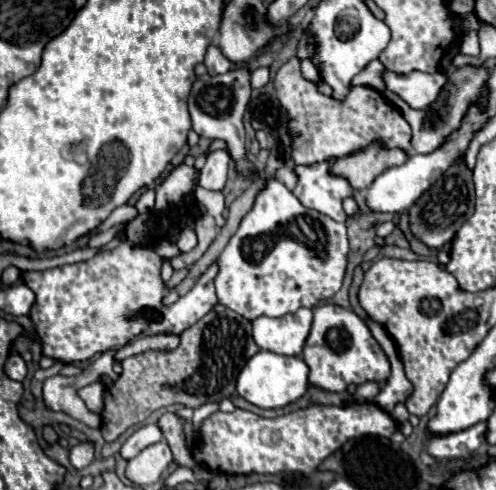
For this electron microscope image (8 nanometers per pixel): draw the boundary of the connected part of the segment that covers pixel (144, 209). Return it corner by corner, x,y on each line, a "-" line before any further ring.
153,189
146,190
145,193
143,193
137,203
135,204
135,207
139,214
147,213
155,204
155,191

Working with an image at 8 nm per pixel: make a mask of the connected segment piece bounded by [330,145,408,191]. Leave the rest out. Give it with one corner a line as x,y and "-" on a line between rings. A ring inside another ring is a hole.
370,145
358,153
336,159
330,167
332,175
344,175
354,191
368,189
370,183
390,167
402,165
406,161
406,153
402,149
384,149
380,145

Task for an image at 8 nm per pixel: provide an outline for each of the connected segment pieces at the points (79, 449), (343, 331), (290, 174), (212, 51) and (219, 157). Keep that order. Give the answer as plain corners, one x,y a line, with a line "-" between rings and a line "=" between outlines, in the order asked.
88,441
86,443
80,443
80,445
76,445
76,447
70,449
70,463
76,469
88,467
92,463
92,459
94,459
94,447
=
334,303
314,309
314,321
302,359
310,367
310,383
326,391
344,391
350,383
362,385
366,381
376,381
382,385
390,373
390,363
372,337
368,325
352,309
=
286,167
286,169
280,169
278,173
276,173
276,177
288,187
288,189
292,189
292,187
296,187
296,173
294,173
294,167
=
210,45
210,47
208,47
208,53
206,53
206,59
204,59
204,65
208,67
208,73
210,73
210,75
226,73
226,71
230,69
230,61
222,55
222,51
220,51
216,45
=
212,151
200,173
198,185
208,191
222,191
228,175
228,151

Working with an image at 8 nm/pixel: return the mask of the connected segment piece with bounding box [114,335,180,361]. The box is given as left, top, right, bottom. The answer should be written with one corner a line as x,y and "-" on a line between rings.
154,335
154,337
140,337
134,343
118,349
114,353
114,361
124,361
130,355
140,355
144,351
170,351
176,349
180,343
178,335

